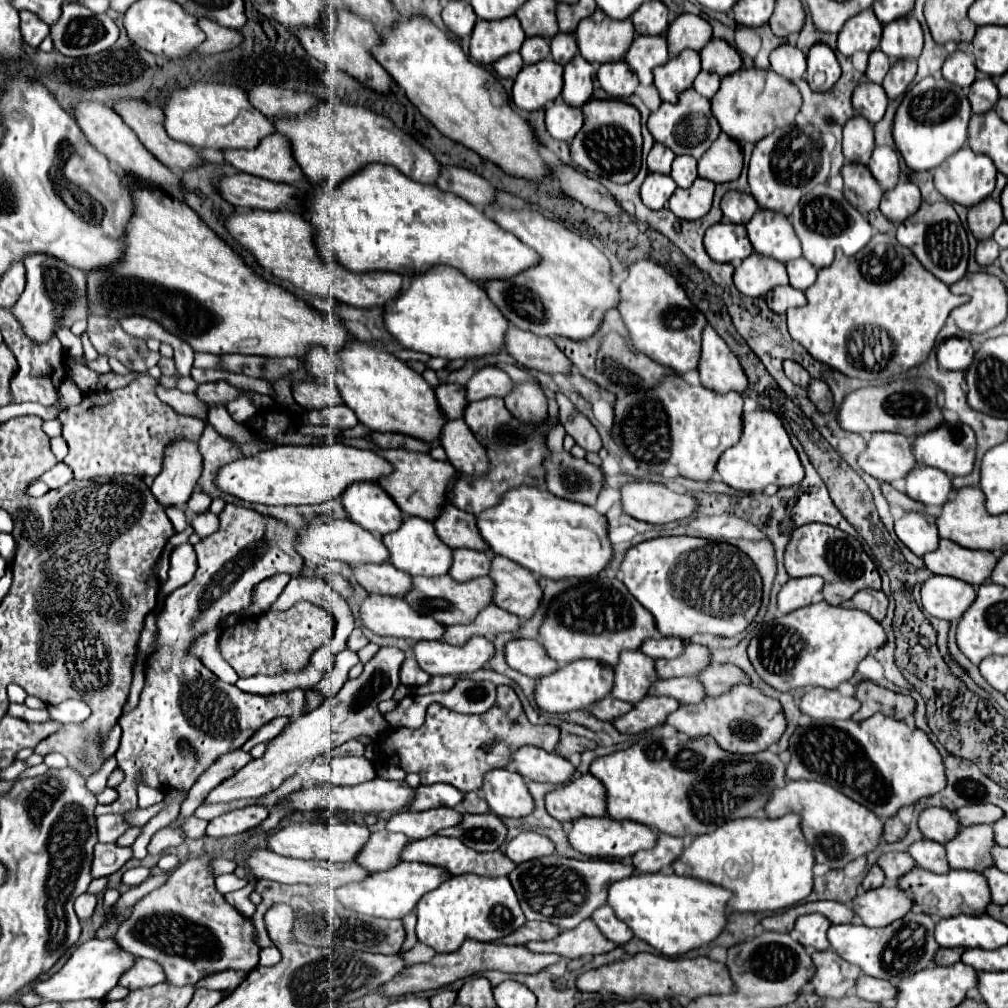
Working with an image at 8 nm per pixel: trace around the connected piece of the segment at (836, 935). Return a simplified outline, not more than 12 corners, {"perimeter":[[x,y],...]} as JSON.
{"perimeter":[[933,917],[881,929],[831,925],[835,953],[865,975],[901,979],[933,965]]}

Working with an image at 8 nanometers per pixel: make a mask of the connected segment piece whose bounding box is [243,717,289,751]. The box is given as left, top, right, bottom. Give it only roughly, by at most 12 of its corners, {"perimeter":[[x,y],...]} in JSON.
{"perimeter":[[277,717],[265,723],[245,743],[243,751],[251,751],[259,743],[275,739],[285,725],[287,717]]}

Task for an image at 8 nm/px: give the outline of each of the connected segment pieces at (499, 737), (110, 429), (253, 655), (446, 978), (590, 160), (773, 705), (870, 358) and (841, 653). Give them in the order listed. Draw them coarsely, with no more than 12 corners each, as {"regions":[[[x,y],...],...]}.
{"regions":[[[499,685],[487,713],[433,703],[383,749],[421,785],[469,793],[519,747],[553,753],[559,727],[531,725]],[[141,375],[59,415],[75,479],[157,477],[179,415]],[[299,601],[223,627],[239,677],[301,671],[335,617]],[[465,941],[403,969],[385,995],[441,989],[479,971],[539,973],[561,955]],[[619,99],[583,105],[573,163],[615,183],[641,167],[639,111]],[[753,685],[681,705],[667,723],[759,753],[787,727],[781,703]],[[887,233],[819,269],[789,335],[867,381],[921,365],[953,295]],[[821,601],[747,651],[777,691],[835,689],[885,643],[869,613]]]}

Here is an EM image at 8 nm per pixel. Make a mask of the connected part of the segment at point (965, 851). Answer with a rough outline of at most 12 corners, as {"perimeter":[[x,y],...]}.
{"perimeter":[[991,825],[963,827],[945,845],[951,869],[993,867]]}

